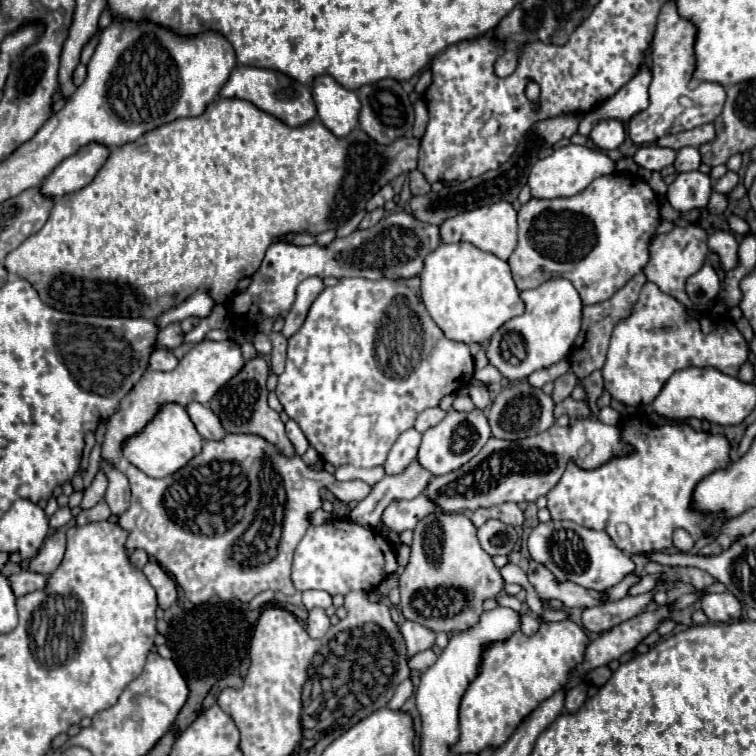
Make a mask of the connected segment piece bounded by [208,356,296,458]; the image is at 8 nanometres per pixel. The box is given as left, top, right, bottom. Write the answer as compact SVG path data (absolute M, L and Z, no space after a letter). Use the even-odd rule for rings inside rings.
M256 356L254 360L248 360L244 364L244 368L228 382L224 384L214 398L210 400L210 410L220 418L222 426L226 432L234 432L234 434L256 434L262 436L264 440L268 440L270 444L274 444L284 456L292 458L296 456L292 442L288 440L286 432L284 432L284 424L278 416L278 412L274 412L268 406L268 390L266 390L266 378L268 378L268 364L264 362L262 356Z

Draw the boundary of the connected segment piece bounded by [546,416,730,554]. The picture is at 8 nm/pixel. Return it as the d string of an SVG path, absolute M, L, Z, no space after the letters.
M644 416L626 418L620 424L620 436L622 442L632 446L630 454L614 456L592 470L568 462L564 476L546 496L552 520L572 520L592 530L604 530L626 554L674 548L672 534L678 528L684 528L694 538L700 536L710 518L692 508L692 494L702 478L728 466L728 438L694 430L686 422L652 428Z

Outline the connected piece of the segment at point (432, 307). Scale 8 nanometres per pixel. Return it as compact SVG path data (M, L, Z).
M468 242L442 244L428 254L420 280L426 310L446 338L456 342L482 344L490 340L504 322L524 312L524 302L520 300L520 290L512 280L508 262Z

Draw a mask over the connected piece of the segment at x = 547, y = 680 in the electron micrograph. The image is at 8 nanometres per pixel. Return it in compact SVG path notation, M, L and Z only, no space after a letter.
M562 620L562 622L544 622L534 636L524 636L522 632L516 632L506 642L492 644L484 652L480 674L474 678L474 682L468 686L468 690L462 698L462 704L460 704L460 742L452 748L454 754L476 754L476 752L480 752L480 748L500 746L500 742L504 742L504 738L508 738L508 734L512 734L512 730L516 730L516 726L540 702L544 702L544 698L550 698L556 690L560 690L560 686L564 686L572 666L582 662L588 642L590 640L586 638L586 634L580 626L576 626L570 620Z

